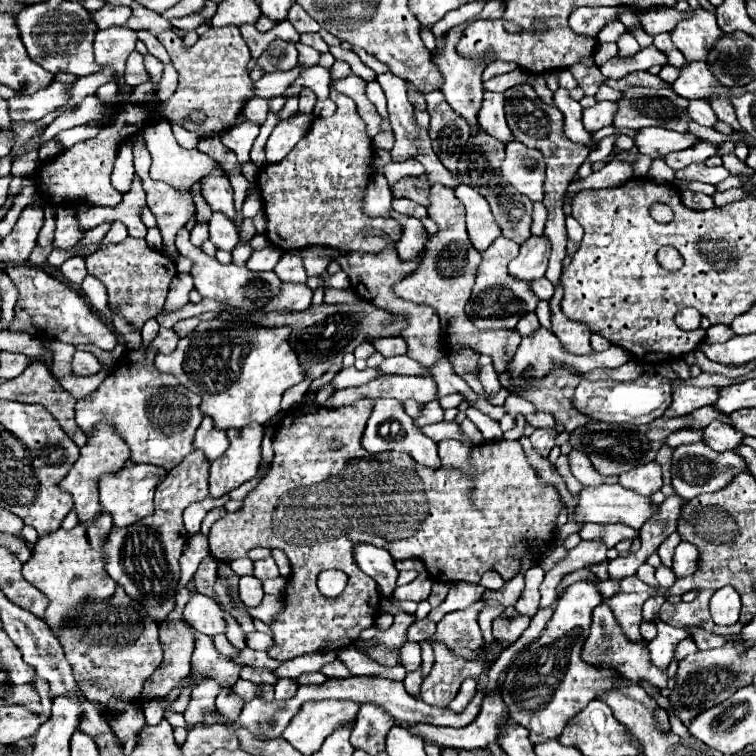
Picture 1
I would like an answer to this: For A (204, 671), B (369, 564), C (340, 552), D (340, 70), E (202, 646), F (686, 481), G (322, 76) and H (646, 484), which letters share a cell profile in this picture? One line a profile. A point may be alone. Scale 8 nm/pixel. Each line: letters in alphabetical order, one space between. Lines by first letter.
A E
B
C
D
F
G
H

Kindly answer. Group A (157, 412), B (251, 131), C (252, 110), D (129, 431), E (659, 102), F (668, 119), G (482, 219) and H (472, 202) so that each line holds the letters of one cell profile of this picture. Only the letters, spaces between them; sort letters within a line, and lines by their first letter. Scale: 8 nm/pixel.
A D
B
C
E F
G H

